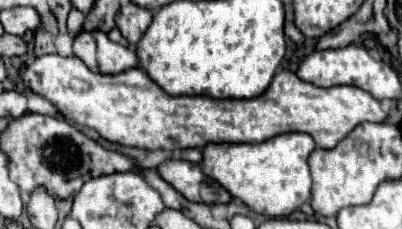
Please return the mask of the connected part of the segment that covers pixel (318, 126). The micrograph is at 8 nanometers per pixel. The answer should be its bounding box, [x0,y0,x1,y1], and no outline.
[20,54,386,150]

